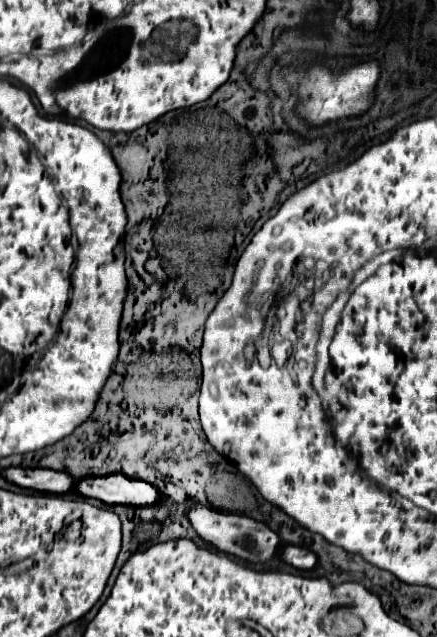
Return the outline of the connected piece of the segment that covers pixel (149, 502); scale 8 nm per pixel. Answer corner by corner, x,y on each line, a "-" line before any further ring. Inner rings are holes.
109,474
109,476
91,476
79,480
75,492
97,498
105,504
125,504
125,506
153,506
161,500
161,492
143,480
133,480
123,474

